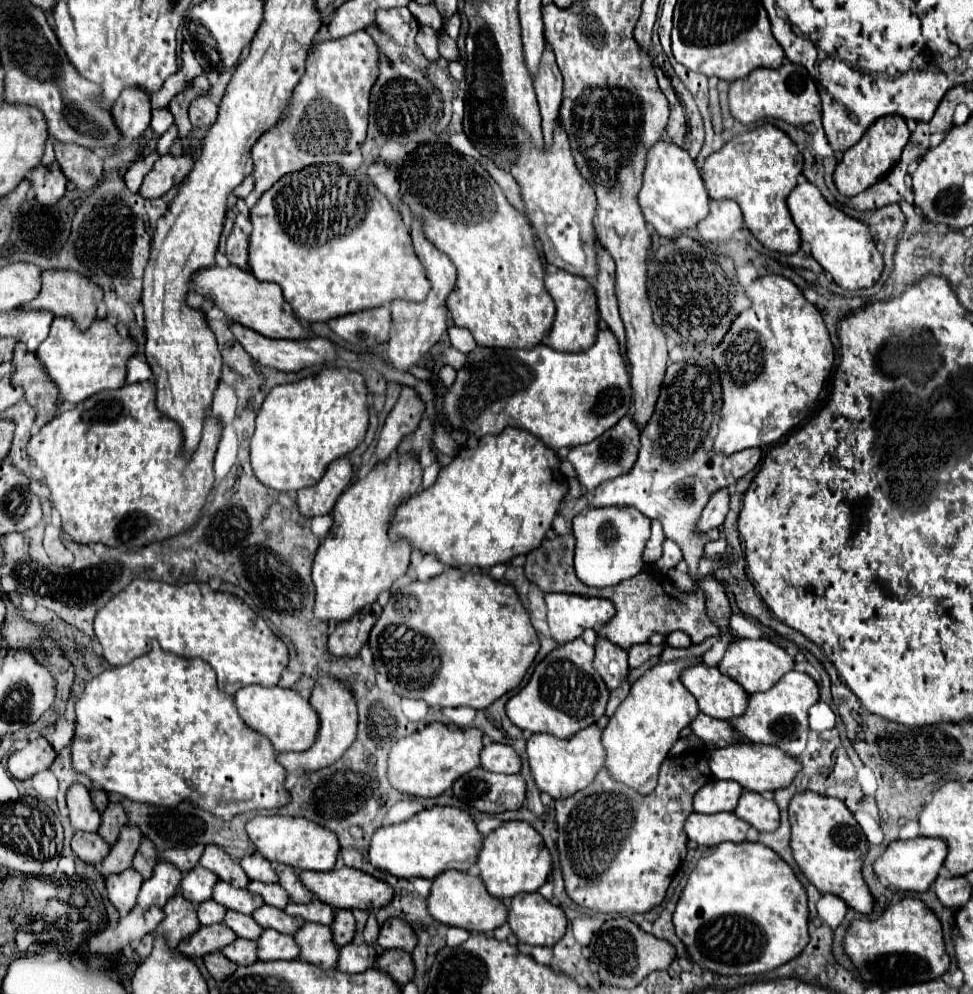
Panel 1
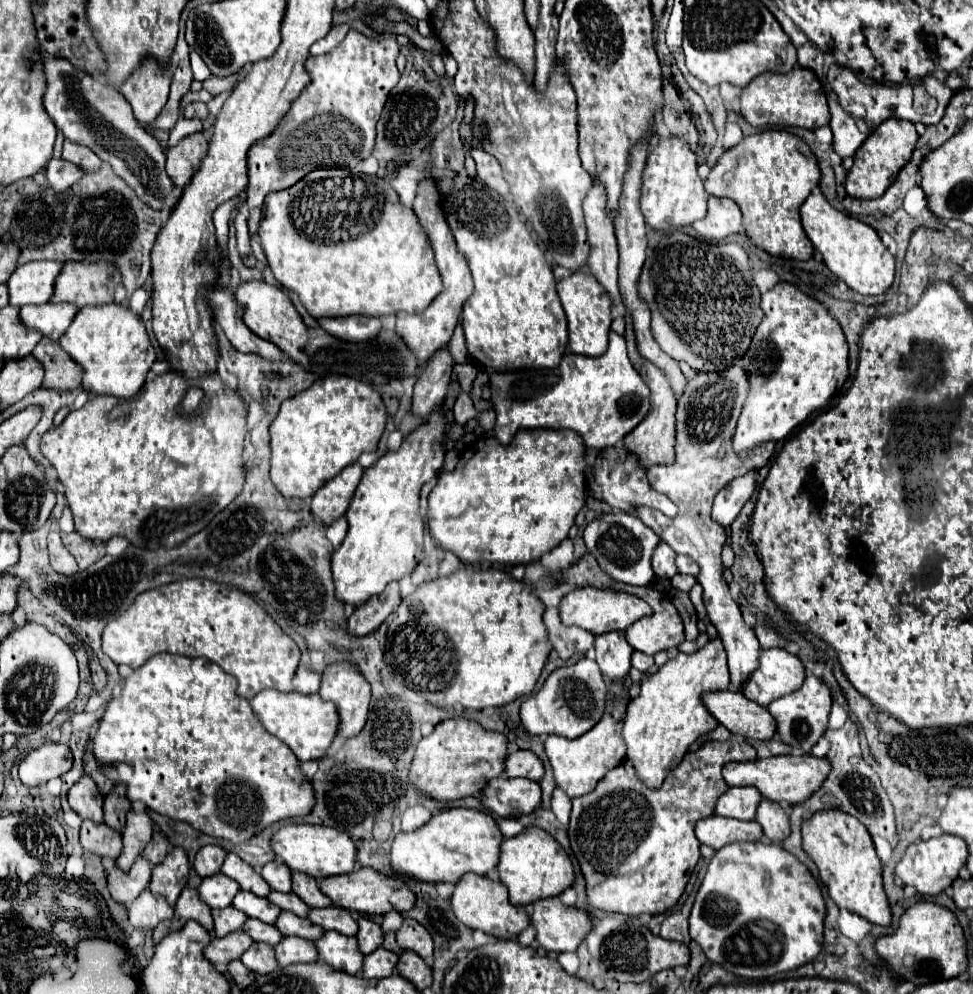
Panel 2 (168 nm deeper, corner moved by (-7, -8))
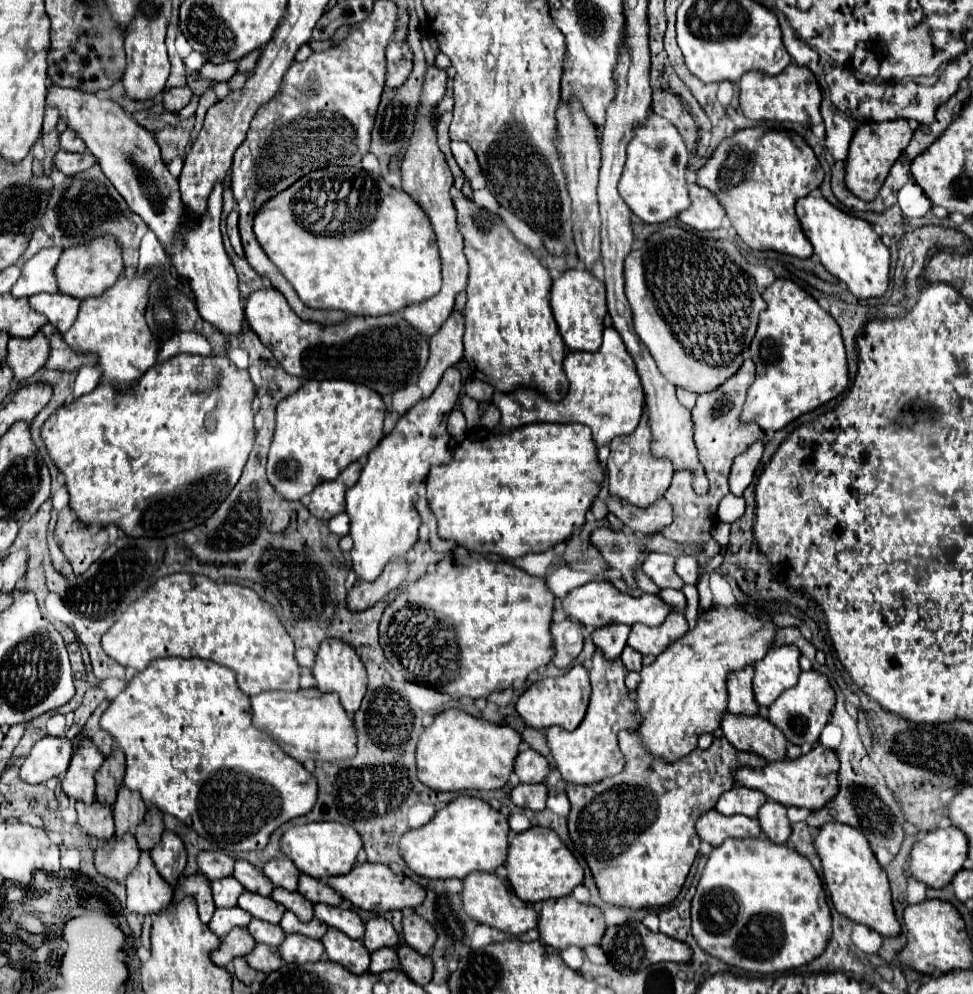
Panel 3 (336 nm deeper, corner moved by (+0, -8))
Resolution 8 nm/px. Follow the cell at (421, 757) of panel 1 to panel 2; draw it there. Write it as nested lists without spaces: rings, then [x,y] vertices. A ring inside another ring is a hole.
[[[447,719],[435,725],[429,737],[417,745],[409,769],[409,781],[415,789],[435,801],[453,801],[479,793],[489,779],[503,773],[503,759],[507,755],[507,739],[497,731],[485,731],[479,723],[469,719]]]

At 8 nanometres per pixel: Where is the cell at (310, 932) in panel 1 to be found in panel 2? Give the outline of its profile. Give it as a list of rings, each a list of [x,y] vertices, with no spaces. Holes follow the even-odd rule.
[[[325,931],[321,939],[315,941],[319,959],[337,971],[357,975],[363,965],[363,955],[357,949],[357,939],[341,935],[337,931]]]

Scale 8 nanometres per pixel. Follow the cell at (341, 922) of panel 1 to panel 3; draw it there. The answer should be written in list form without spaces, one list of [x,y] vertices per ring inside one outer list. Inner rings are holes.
[[[372,917],[366,923],[366,935],[362,939],[366,949],[372,953],[382,947],[396,947],[398,945],[398,933],[394,931],[392,923],[384,917]]]

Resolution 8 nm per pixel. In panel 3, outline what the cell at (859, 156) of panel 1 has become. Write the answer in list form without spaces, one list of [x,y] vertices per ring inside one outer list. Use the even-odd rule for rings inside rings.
[[[894,119],[884,123],[864,123],[852,137],[850,155],[846,159],[846,187],[860,199],[872,201],[880,191],[890,167],[902,155],[912,139],[912,129],[906,119]]]

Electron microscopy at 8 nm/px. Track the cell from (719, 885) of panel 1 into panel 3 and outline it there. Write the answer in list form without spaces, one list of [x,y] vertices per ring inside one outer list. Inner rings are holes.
[[[726,839],[708,857],[692,899],[692,933],[712,957],[752,973],[782,973],[808,965],[822,955],[832,937],[832,917],[818,873],[792,847],[758,839]]]

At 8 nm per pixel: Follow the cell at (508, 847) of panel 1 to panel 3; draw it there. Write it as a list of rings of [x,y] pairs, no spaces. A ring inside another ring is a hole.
[[[532,827],[514,835],[508,847],[506,869],[514,893],[526,903],[542,903],[554,897],[566,897],[584,881],[584,867],[562,843],[562,839],[548,827]]]

